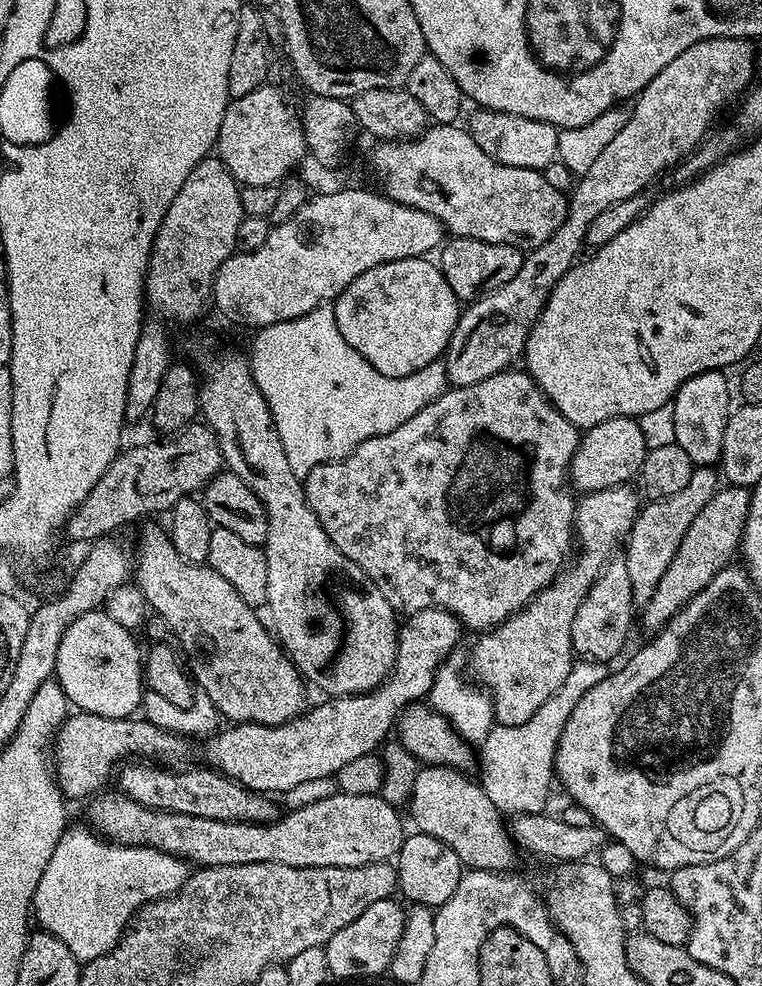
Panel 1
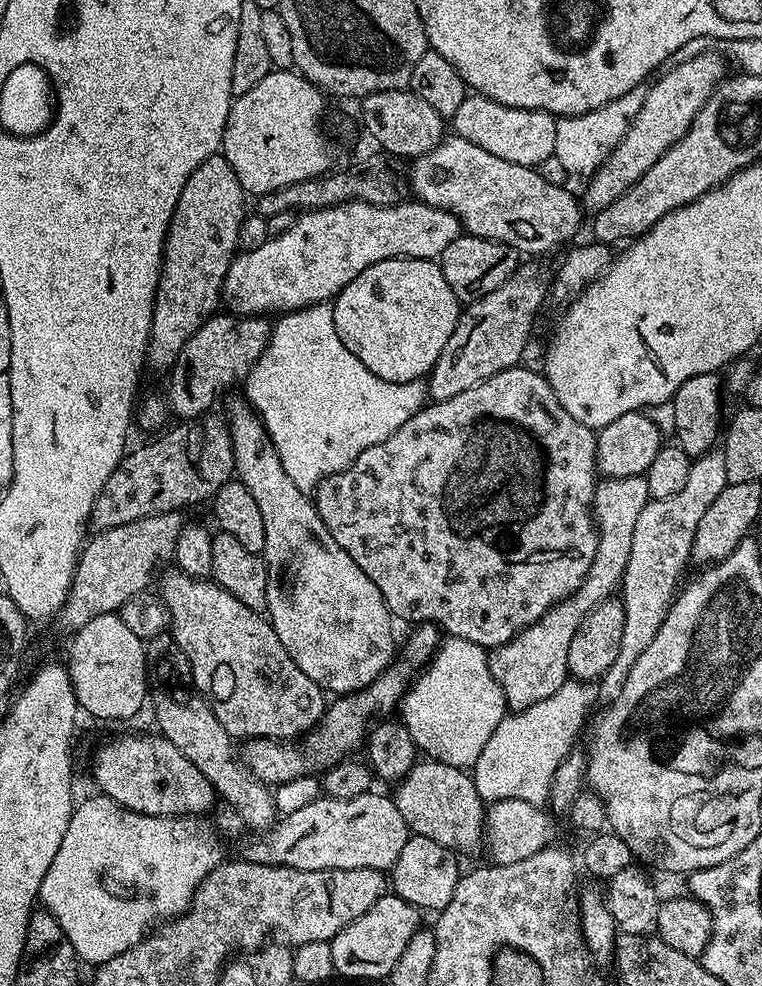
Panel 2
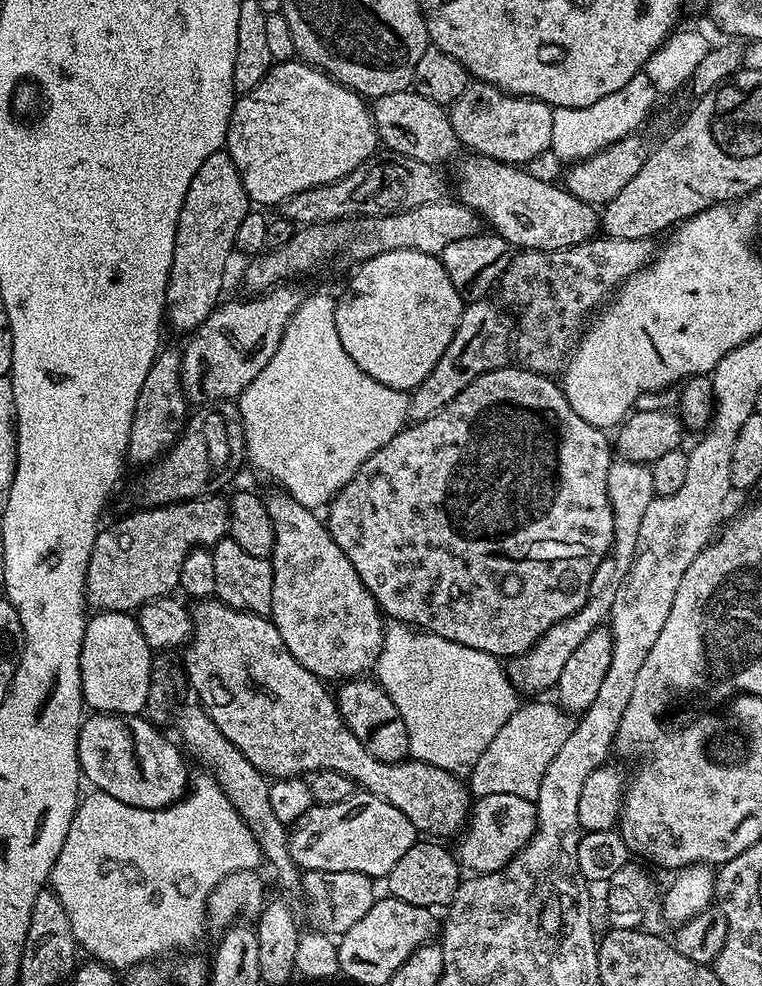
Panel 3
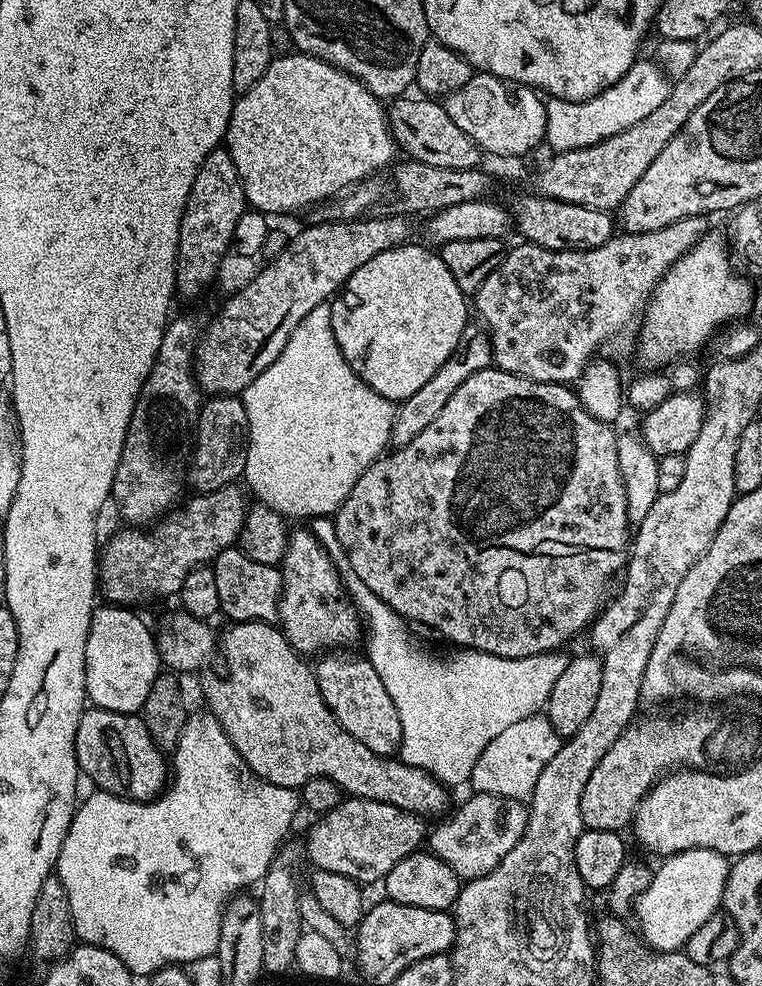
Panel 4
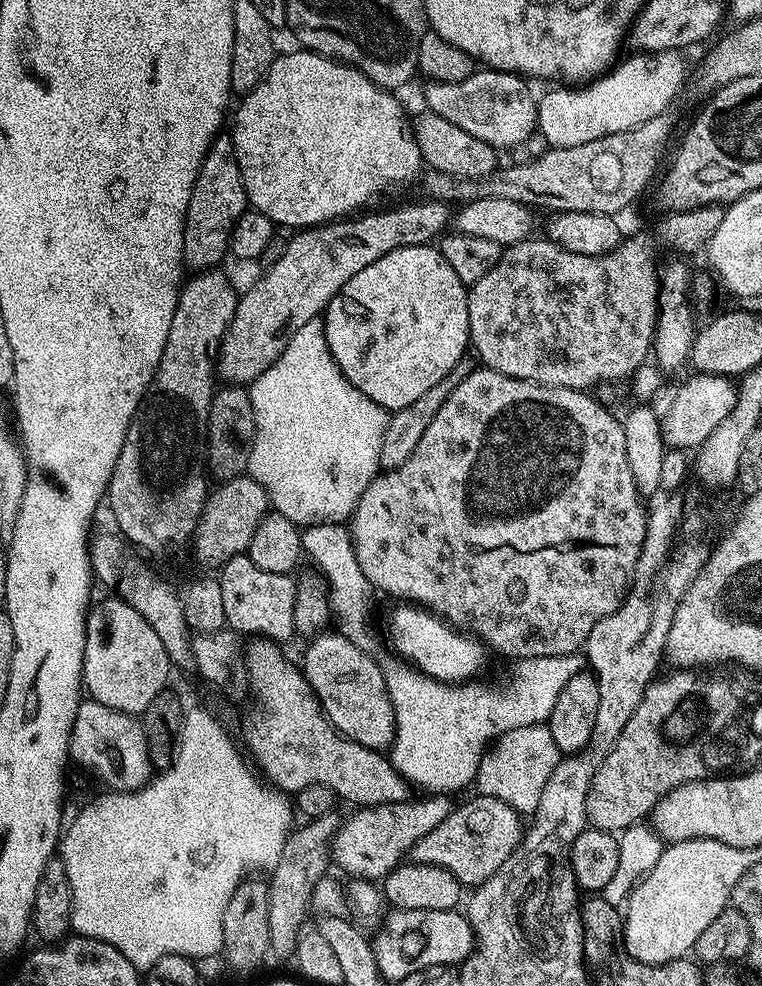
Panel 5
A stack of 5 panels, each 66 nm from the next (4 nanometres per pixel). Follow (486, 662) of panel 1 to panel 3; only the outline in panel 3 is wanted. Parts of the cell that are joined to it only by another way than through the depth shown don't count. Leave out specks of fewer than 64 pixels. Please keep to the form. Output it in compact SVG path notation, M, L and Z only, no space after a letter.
M613 459L610 466L610 474L608 475L608 497L610 498L610 506L614 514L612 551L600 563L598 570L594 570L592 590L588 600L582 606L582 610L578 610L574 615L567 616L562 622L550 626L550 630L546 630L546 634L542 634L542 638L538 638L538 642L533 648L521 653L520 656L511 657L507 661L507 674L512 680L513 686L521 693L536 692L532 694L544 694L547 693L544 692L547 688L550 688L550 690L555 689L558 678L562 674L562 666L566 666L566 658L570 658L570 654L574 654L575 648L581 644L582 638L586 638L586 634L590 634L595 628L601 627L611 617L612 607L614 606L614 594L618 594L618 586L624 581L624 575L630 570L630 562L634 562L634 550L638 546L638 529L642 526L642 518L646 514L646 506L650 506L650 502L657 497L654 490L651 467L647 464L639 464L633 460Z

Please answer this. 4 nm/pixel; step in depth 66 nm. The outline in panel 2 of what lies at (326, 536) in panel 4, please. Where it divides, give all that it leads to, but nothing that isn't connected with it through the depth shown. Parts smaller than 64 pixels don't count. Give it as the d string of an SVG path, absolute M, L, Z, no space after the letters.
M457 636L445 639L423 671L409 683L402 701L402 712L403 708L402 722L410 730L417 749L425 757L465 770L471 769L478 762L482 748L506 715L502 686L498 686L494 674L490 674L488 652L482 646Z

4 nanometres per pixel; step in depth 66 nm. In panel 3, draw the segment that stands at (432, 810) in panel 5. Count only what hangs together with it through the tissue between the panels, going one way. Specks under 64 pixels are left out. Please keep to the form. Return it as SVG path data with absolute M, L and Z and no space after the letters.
M363 790L353 791L346 802L334 802L334 806L313 804L306 814L296 819L288 833L289 853L304 872L353 872L373 878L388 877L390 870L394 870L395 864L402 859L402 854L406 854L406 850L417 842L415 826L410 818L406 818L406 814L402 814L402 810L398 810L398 806L390 806L390 802Z

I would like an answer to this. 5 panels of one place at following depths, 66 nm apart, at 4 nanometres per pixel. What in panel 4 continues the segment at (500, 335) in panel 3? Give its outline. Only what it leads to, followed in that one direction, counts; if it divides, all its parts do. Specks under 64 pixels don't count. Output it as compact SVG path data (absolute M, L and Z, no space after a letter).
M468 323L462 330L462 338L458 338L458 346L454 346L450 358L442 362L438 374L434 374L434 378L430 378L430 382L426 382L422 390L410 394L410 398L396 404L391 443L396 448L401 448L409 444L415 436L422 434L422 430L426 430L426 426L430 426L430 422L434 422L434 418L442 414L442 406L450 402L450 394L454 394L454 390L458 390L458 386L462 386L462 382L470 378L470 374L493 367L493 364L492 341L488 339L487 331L479 323Z

